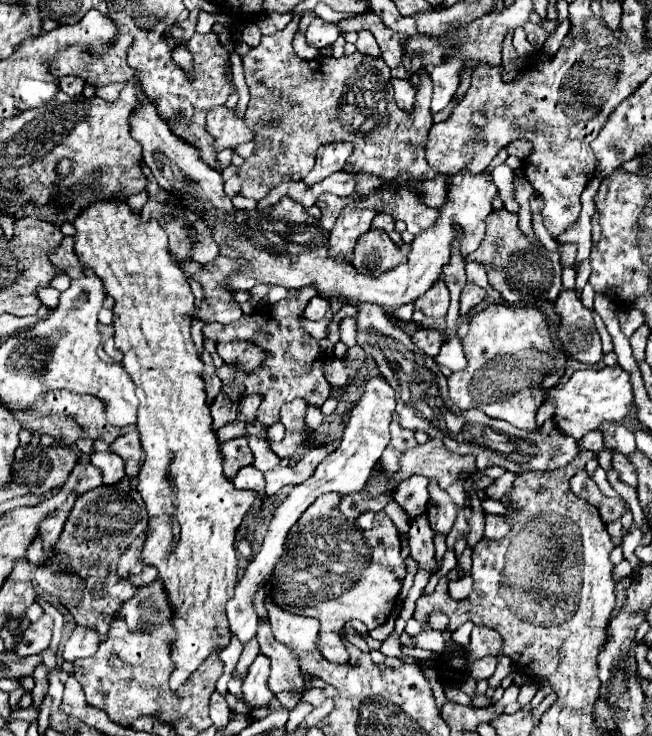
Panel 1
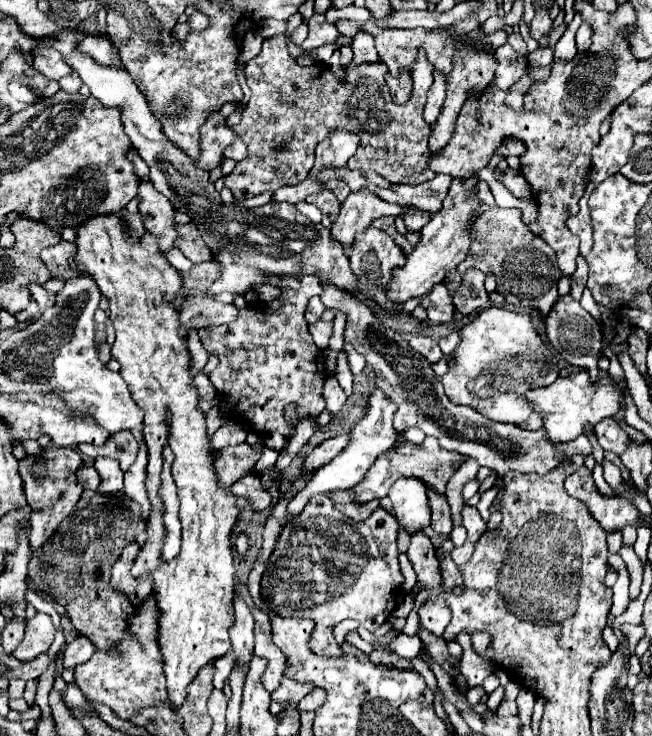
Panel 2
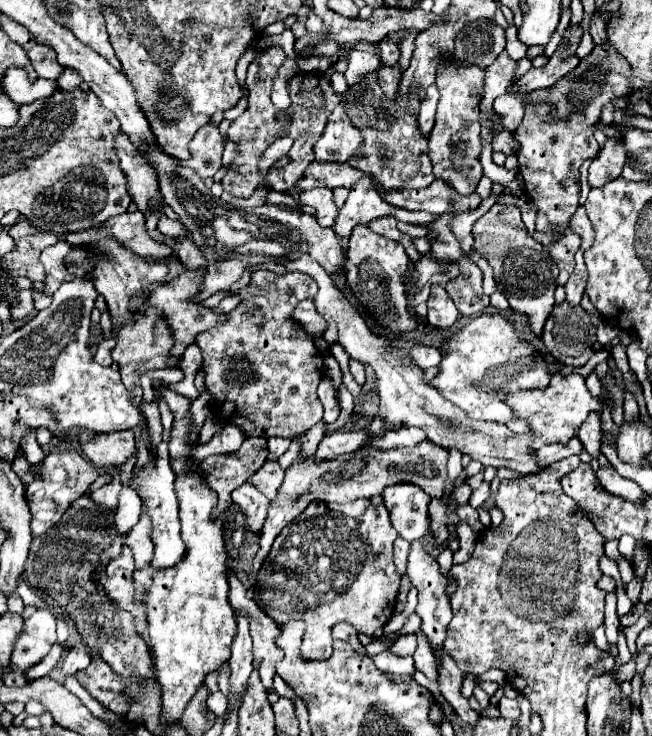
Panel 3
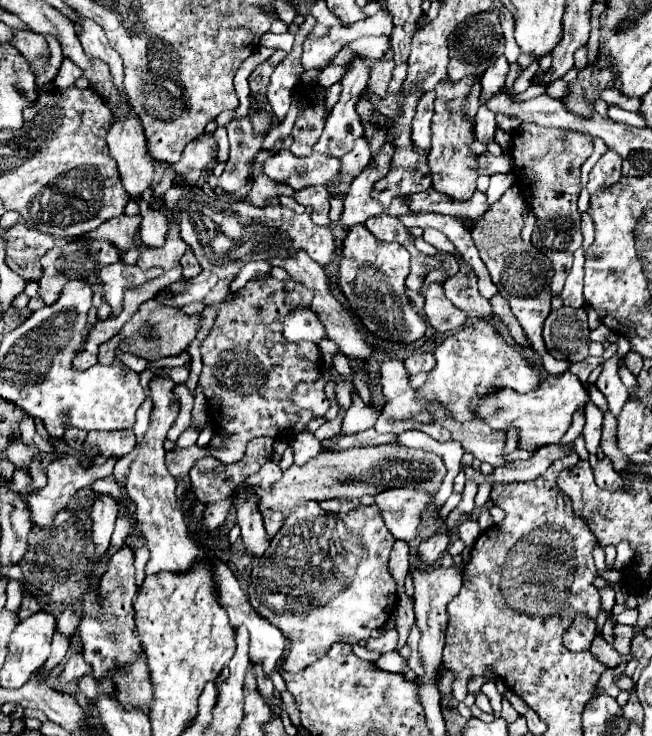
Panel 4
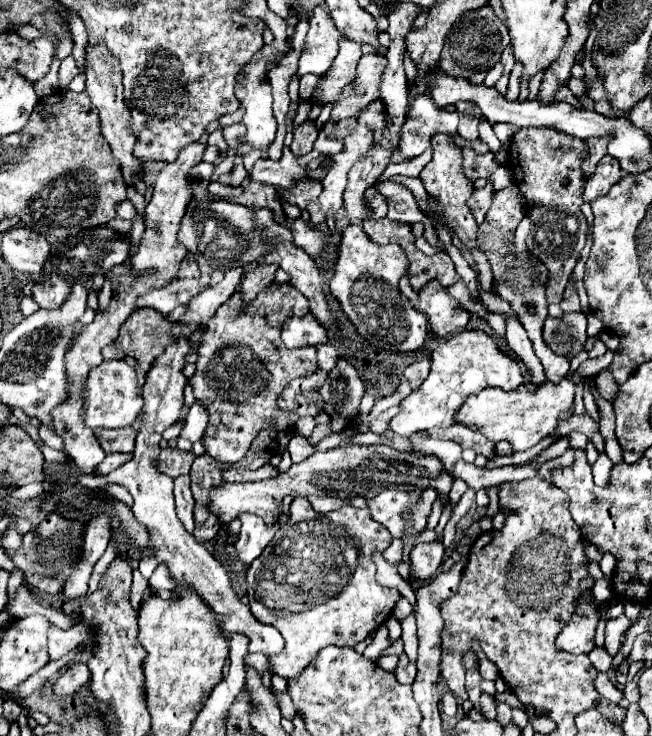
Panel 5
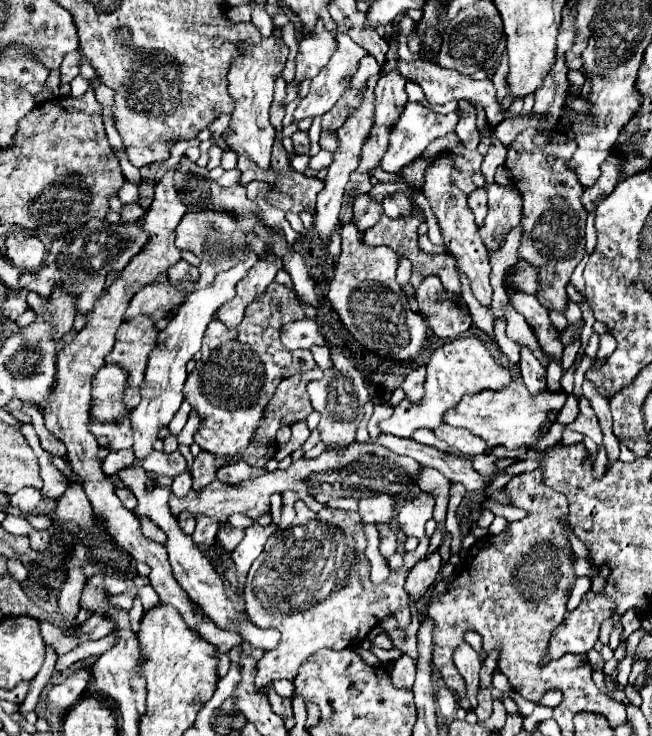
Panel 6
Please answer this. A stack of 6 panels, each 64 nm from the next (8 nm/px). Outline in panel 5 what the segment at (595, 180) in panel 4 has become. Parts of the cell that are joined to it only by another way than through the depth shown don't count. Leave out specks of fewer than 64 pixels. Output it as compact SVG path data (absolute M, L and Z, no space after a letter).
M604 156L604 160L600 160L600 164L596 164L596 176L592 176L592 180L586 182L584 188L584 200L590 202L596 196L602 196L604 192L608 192L608 188L612 184L616 184L622 178L620 172L620 162L614 156Z

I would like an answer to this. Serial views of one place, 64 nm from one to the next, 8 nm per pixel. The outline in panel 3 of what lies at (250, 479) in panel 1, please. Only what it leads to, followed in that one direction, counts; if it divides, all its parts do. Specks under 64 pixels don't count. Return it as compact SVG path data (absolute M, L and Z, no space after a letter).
M244 482L240 488L232 492L232 500L240 506L240 510L246 514L246 524L252 532L260 532L262 524L266 520L268 504L270 500L250 482Z

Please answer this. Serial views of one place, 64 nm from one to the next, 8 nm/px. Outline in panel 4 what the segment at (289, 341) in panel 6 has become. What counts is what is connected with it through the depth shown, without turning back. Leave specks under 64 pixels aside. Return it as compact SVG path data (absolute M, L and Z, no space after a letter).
M310 306L294 308L284 320L284 338L290 342L308 340L318 344L324 336L324 324L320 324L318 316L310 310Z

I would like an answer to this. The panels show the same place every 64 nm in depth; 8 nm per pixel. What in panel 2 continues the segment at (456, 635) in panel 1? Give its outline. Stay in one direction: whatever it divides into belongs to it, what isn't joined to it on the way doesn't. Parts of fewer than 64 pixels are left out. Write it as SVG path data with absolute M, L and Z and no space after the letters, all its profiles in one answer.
M461 632L456 637L456 642L463 649L460 658L460 673L466 678L468 688L481 685L483 680L493 673L494 665L473 651L471 636L467 632Z

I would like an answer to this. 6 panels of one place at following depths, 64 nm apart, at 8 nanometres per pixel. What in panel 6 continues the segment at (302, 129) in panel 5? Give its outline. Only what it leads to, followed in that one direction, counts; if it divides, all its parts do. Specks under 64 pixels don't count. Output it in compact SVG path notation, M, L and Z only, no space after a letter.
M294 132L294 134L292 134L292 140L294 140L294 150L296 150L296 154L308 154L308 150L310 150L308 132Z

